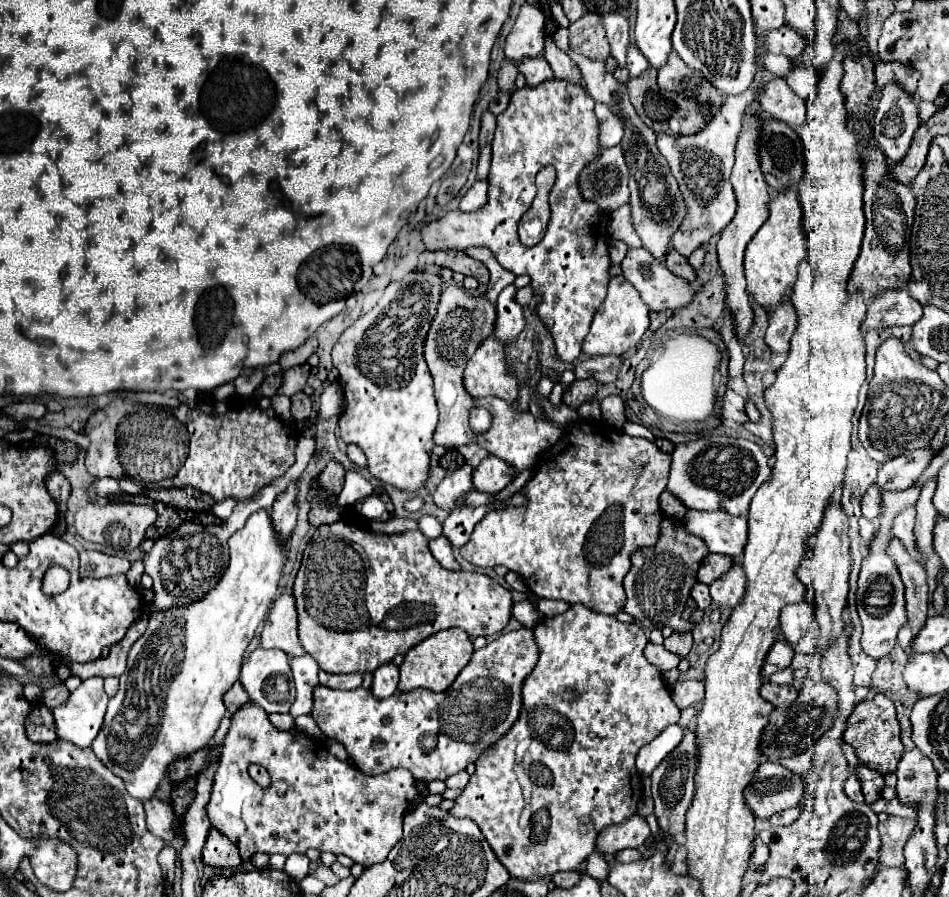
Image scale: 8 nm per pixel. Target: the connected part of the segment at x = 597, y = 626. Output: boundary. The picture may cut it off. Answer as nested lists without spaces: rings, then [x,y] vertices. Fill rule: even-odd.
[[[571,604],[569,612],[557,614],[553,618],[541,618],[539,624],[533,630],[533,636],[537,640],[539,660],[537,660],[533,672],[523,680],[519,718],[515,720],[513,728],[505,736],[501,736],[495,744],[491,744],[489,748],[485,748],[485,752],[481,752],[481,756],[475,760],[475,772],[469,778],[467,786],[463,788],[461,796],[455,800],[455,808],[451,810],[451,814],[457,816],[457,818],[469,818],[469,820],[477,822],[477,826],[481,828],[483,836],[487,838],[487,842],[493,848],[495,856],[499,858],[499,862],[507,868],[507,872],[513,878],[519,878],[519,880],[551,878],[553,874],[557,874],[561,870],[575,870],[577,864],[581,864],[583,860],[587,860],[587,856],[595,850],[595,838],[597,838],[597,834],[605,826],[615,824],[615,822],[623,822],[629,816],[633,816],[637,812],[637,802],[641,798],[641,776],[639,776],[639,772],[635,768],[635,756],[637,756],[637,752],[639,752],[641,746],[645,746],[647,742],[651,742],[669,724],[675,724],[679,720],[679,708],[671,700],[671,690],[669,690],[667,682],[663,680],[661,672],[655,666],[651,666],[645,660],[645,656],[643,656],[645,644],[649,640],[647,640],[645,632],[635,622],[623,624],[615,616],[593,612],[591,608],[587,608],[583,604]],[[527,738],[531,740],[531,744],[525,750],[521,766],[519,766],[519,762],[515,758],[515,748],[517,748],[519,742],[523,742]]]

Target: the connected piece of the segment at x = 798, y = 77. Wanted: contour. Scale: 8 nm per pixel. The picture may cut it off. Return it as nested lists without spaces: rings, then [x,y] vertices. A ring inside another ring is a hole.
[[[793,69],[785,78],[789,88],[799,94],[803,100],[807,101],[809,96],[815,92],[817,84],[816,69]]]

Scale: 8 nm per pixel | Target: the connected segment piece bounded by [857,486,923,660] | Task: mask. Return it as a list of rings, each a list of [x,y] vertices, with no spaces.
[[[911,486],[903,492],[885,492],[883,502],[885,502],[885,510],[879,514],[879,530],[875,534],[875,540],[871,542],[871,550],[869,556],[863,560],[863,568],[859,574],[859,590],[857,590],[857,612],[863,624],[863,638],[861,638],[861,646],[863,652],[875,660],[887,656],[895,642],[897,642],[897,634],[899,630],[907,624],[907,610],[905,610],[905,588],[901,582],[901,576],[893,564],[893,560],[885,554],[885,548],[889,544],[889,540],[893,538],[891,532],[891,522],[893,516],[897,512],[901,512],[901,508],[907,506],[915,506],[919,494],[921,494],[923,486]]]

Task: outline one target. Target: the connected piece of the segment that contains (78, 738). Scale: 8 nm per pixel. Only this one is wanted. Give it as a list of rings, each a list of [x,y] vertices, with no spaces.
[[[87,678],[71,692],[65,704],[53,708],[55,734],[81,748],[91,746],[101,730],[109,696],[103,690],[103,678]]]

